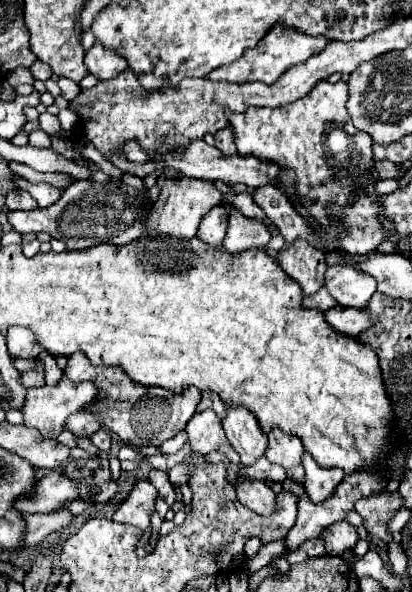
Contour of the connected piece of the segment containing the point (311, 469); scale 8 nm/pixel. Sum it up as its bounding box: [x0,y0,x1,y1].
[302,452,344,504]

